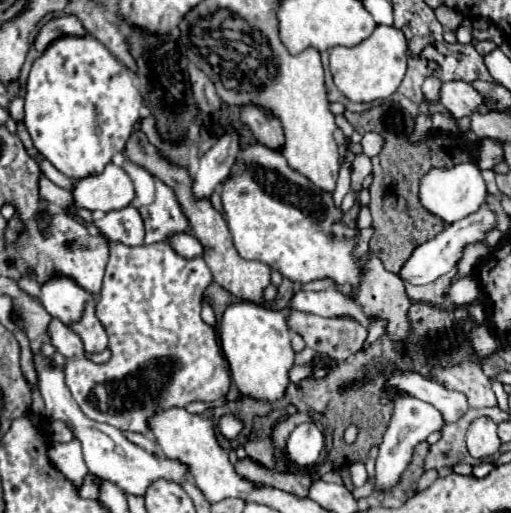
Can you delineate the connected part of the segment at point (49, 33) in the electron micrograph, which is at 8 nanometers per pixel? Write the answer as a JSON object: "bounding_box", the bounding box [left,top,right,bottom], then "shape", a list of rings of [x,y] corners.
{"bounding_box":[33,16,87,54],"shape":[[[57,16],[47,24],[43,24],[39,34],[35,36],[33,40],[35,50],[41,54],[45,46],[49,46],[49,42],[61,34],[87,34],[87,30],[81,26],[81,22],[75,16]]]}

